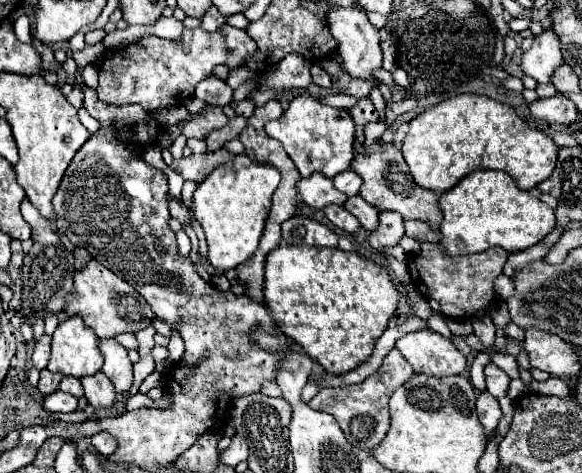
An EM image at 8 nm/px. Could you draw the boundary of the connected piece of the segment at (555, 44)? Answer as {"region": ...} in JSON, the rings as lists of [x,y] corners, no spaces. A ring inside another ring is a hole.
{"region":[[[552,28],[534,36],[534,44],[522,54],[522,70],[540,84],[550,84],[550,74],[562,64],[560,40]]]}

